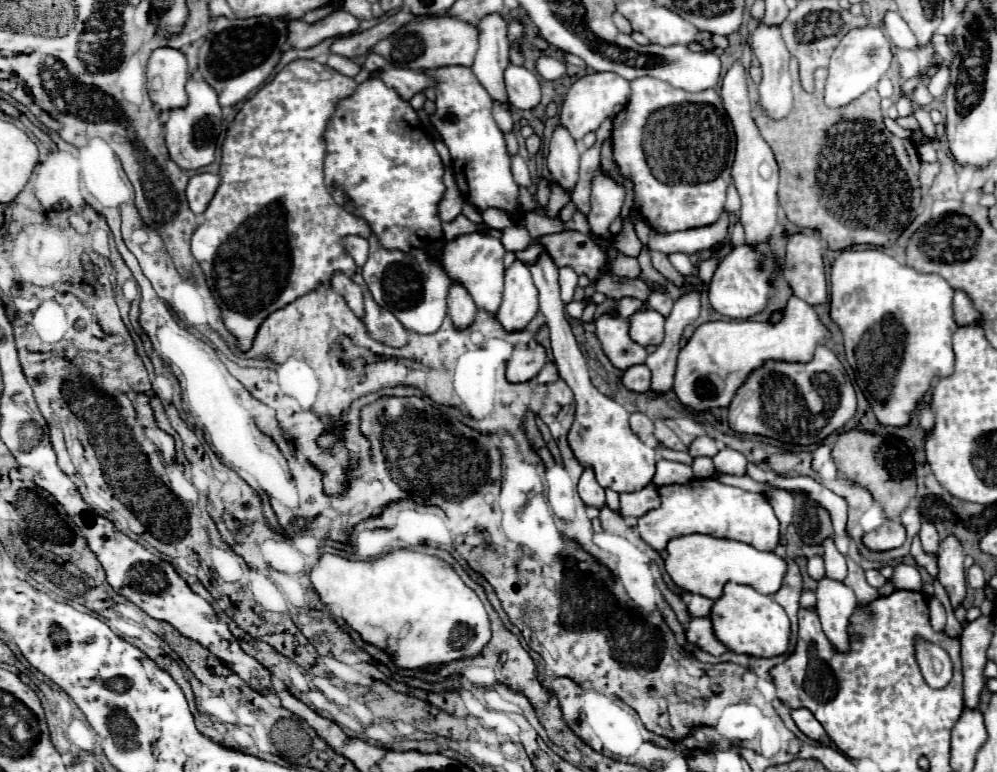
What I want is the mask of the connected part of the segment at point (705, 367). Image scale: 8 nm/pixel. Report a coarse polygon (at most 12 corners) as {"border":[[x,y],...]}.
{"border":[[789,298],[779,324],[705,322],[679,352],[673,392],[727,408],[773,358],[809,362],[829,332]]}

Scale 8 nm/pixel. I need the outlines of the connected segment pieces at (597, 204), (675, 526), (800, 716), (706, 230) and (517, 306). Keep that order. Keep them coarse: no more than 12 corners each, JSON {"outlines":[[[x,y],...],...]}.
{"outlines":[[[601,170],[593,176],[589,224],[613,238],[609,226],[619,216],[623,186]],[[713,478],[659,488],[637,520],[659,554],[709,534],[771,552],[779,520],[763,494]],[[793,710],[791,716],[807,738],[831,746],[823,726],[809,710]],[[729,212],[711,226],[665,234],[651,230],[647,246],[663,254],[695,254],[721,246]],[[515,260],[505,272],[495,318],[521,332],[537,316],[531,272]]]}

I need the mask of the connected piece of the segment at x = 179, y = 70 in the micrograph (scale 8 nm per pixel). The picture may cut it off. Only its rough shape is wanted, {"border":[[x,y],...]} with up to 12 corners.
{"border":[[155,50],[147,92],[159,110],[187,106],[187,60]]}

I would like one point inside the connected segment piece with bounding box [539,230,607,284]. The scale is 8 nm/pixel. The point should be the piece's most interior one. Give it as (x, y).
(568, 248)

